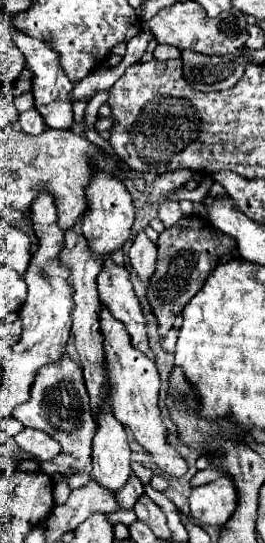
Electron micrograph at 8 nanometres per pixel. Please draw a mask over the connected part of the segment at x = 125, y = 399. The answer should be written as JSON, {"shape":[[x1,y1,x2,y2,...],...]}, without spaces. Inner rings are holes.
{"shape":[[100,303,102,309,98,313,100,319,100,333,104,337,104,359,106,359,106,373,108,373,108,385,110,385,110,407,114,417,130,427,134,431,136,441,150,453,150,459,170,477,182,477,186,473,186,461,166,443,166,425,160,419,158,409,158,389,160,389,160,377,156,371,156,365,152,359,148,359,142,351,138,351,130,343,130,335,126,333,126,327,114,319,114,315]]}

